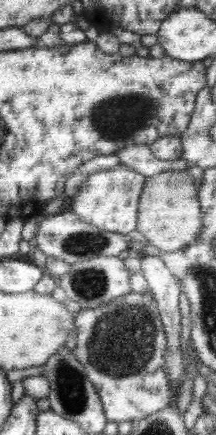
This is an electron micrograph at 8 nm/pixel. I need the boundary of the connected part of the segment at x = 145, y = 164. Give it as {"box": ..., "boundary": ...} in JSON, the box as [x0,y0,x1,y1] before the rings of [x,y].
{"box":[116,145,189,177],"boundary":[[[135,145],[120,148],[116,155],[123,165],[136,170],[143,176],[150,177],[154,174],[171,170],[185,171],[189,166],[188,162],[183,158],[181,160],[159,160],[149,148],[149,145]]]}

